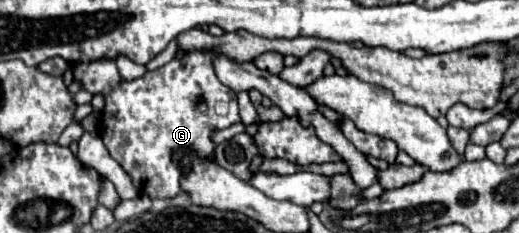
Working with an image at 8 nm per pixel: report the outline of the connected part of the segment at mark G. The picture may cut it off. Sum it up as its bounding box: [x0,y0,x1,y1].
[75,50,239,198]

